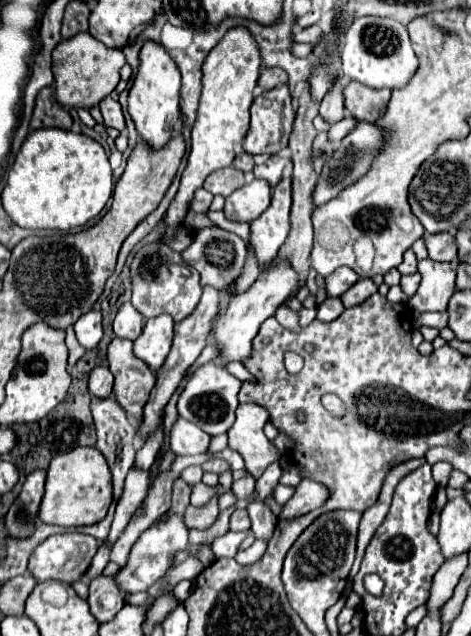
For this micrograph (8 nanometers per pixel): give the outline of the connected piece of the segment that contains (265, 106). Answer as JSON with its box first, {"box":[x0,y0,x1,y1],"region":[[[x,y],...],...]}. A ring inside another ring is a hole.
{"box":[243,84,295,154],"region":[[[287,84],[257,96],[251,106],[251,128],[243,150],[249,154],[277,154],[287,146],[295,122]]]}

